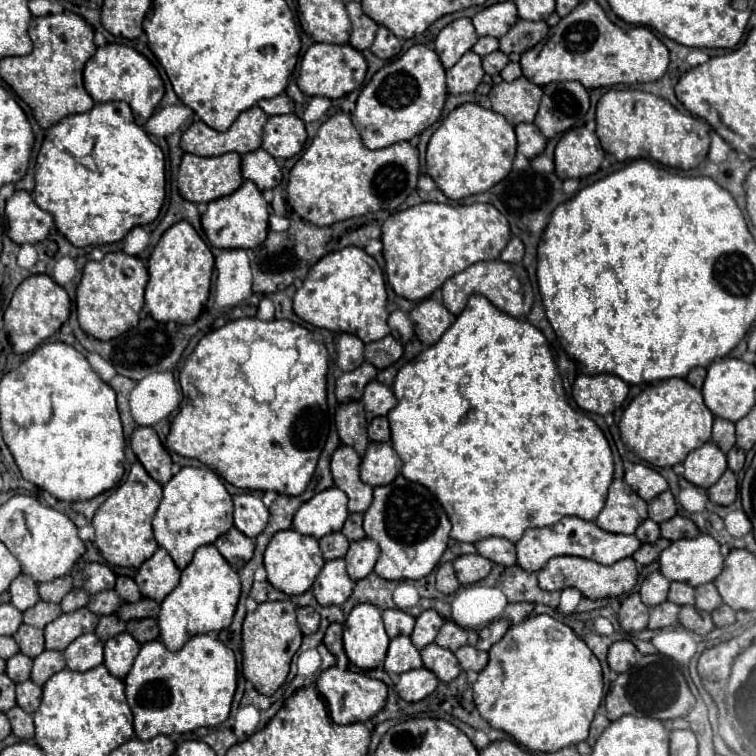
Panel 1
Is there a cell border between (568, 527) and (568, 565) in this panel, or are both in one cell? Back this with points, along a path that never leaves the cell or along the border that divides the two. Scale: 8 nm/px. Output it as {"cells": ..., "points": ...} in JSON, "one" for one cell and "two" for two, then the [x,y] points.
{"cells":"two","points":[[538,573],[555,556],[580,556],[581,558],[594,560],[604,565],[615,564],[615,562],[623,560],[623,558],[633,557]]}

